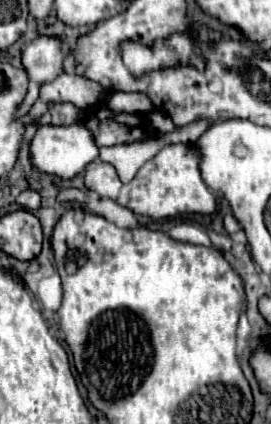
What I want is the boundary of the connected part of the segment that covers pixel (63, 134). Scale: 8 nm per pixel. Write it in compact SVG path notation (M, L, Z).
M76 122L72 126L40 126L34 138L30 140L28 150L30 150L30 160L36 170L58 176L62 180L74 178L98 156L98 146L94 144L90 130L82 122Z

